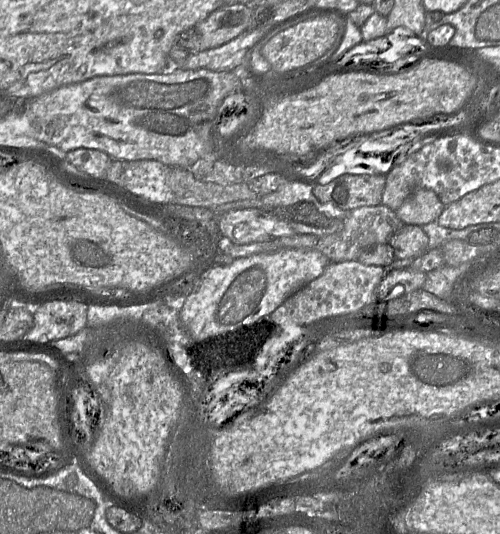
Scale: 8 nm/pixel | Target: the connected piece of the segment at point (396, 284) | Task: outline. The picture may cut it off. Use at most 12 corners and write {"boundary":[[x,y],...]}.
{"boundary":[[388,271],[375,288],[389,301],[421,289],[426,272]]}

